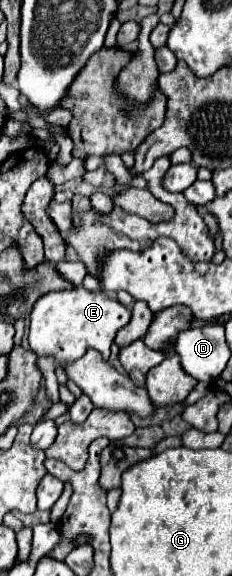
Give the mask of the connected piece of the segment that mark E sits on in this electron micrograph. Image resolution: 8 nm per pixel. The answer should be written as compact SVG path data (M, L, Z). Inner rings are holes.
M75 287L39 297L29 317L29 343L37 355L53 355L59 363L71 363L93 347L107 361L115 333L131 319L131 307L121 305L107 291L87 291L85 287Z

